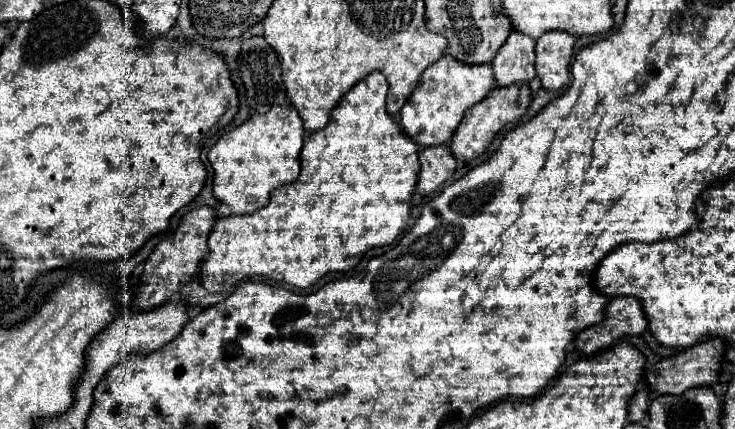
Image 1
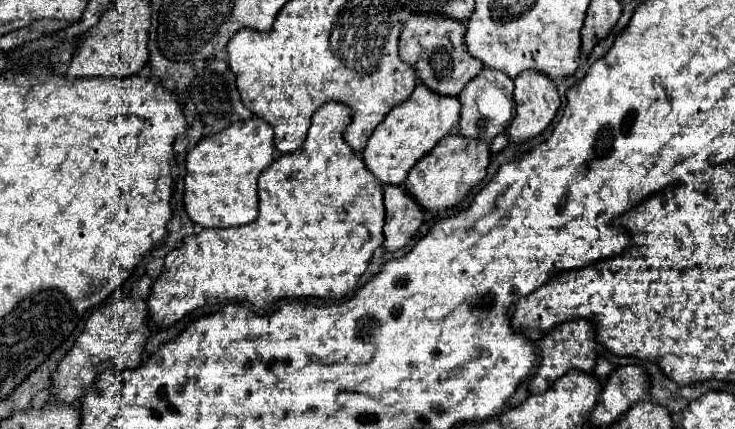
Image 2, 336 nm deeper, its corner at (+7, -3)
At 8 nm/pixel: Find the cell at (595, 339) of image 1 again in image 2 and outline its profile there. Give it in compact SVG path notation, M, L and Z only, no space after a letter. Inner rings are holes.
M586 319L566 321L560 327L554 327L552 331L548 331L538 343L540 367L538 367L536 375L532 377L532 381L528 383L528 391L530 393L544 393L556 379L566 375L570 369L592 373L594 365L596 365L596 345L598 343L594 339L594 327Z

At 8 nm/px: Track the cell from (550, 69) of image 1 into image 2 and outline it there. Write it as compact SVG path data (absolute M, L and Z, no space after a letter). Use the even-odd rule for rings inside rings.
M524 71L514 79L514 103L516 103L516 117L512 119L510 127L506 129L506 135L510 139L512 145L522 145L528 139L538 137L548 125L550 121L556 117L556 111L560 107L560 97L556 91L556 85L548 81L548 77L544 77L544 73L538 71Z

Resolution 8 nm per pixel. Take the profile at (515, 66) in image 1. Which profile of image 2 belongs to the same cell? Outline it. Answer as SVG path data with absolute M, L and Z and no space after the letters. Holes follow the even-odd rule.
M482 69L458 95L458 101L462 105L460 109L460 123L458 123L458 135L492 141L498 133L502 133L514 117L514 99L512 99L514 83L508 75L496 71L496 69Z

